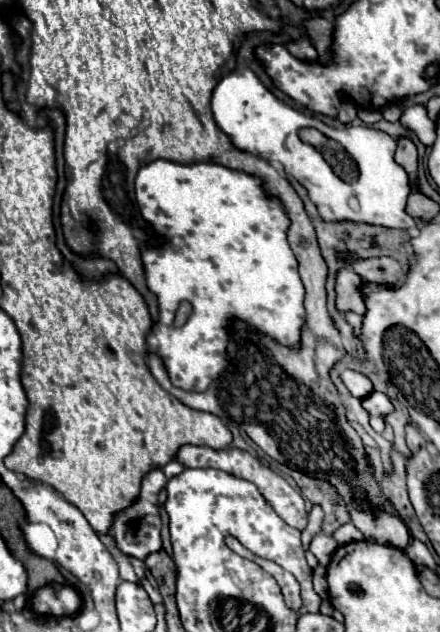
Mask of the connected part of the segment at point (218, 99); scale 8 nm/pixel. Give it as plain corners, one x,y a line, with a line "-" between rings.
237,68
227,74
213,90
211,106
217,126
231,138
231,142
239,150
259,156
267,162
281,162
285,174
295,178
307,190
309,200
315,204
317,214
325,222
357,222
397,230
417,228
417,222
405,212
405,202
411,192
409,174
393,160
395,138
391,138
389,134
367,126
349,126
349,132
331,128
323,120
307,116
301,110
295,110
281,102
269,88
265,88
265,84
261,84
261,80
249,68

